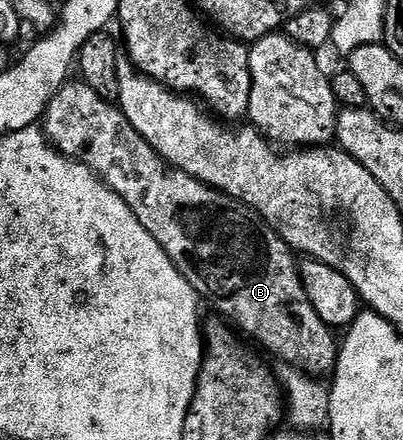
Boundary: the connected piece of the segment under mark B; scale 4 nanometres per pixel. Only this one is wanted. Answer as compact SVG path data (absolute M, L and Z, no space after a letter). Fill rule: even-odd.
M68 80L59 89L57 94L53 96L53 100L47 105L46 114L41 119L41 129L47 135L48 142L56 150L61 151L66 158L74 158L77 162L84 162L110 190L117 192L117 196L121 196L121 200L125 200L125 204L129 204L133 216L137 216L137 220L141 220L141 224L145 224L145 230L149 232L149 236L153 236L153 240L157 240L157 244L161 244L161 248L167 253L169 260L181 272L181 276L185 276L185 280L189 280L189 284L199 294L200 299L207 301L208 298L224 314L220 314L224 319L234 323L244 335L247 333L249 337L256 338L265 349L272 350L281 361L287 362L283 364L286 364L288 367L294 368L308 376L330 375L334 371L339 360L340 347L336 331L332 327L327 326L325 320L321 320L321 316L317 314L317 308L313 306L303 287L301 266L298 261L295 263L296 255L291 247L285 244L285 240L281 240L279 233L268 222L264 222L258 214L252 212L248 206L241 204L236 198L231 198L228 194L222 194L221 191L214 190L213 187L207 186L204 182L197 181L193 176L175 169L174 166L167 165L163 161L162 156L143 139L141 132L137 132L137 128L133 128L133 124L129 124L129 120L125 120L125 116L119 111L116 103L107 102L101 96L97 96L97 92L93 92L93 88L86 86L82 80Z

